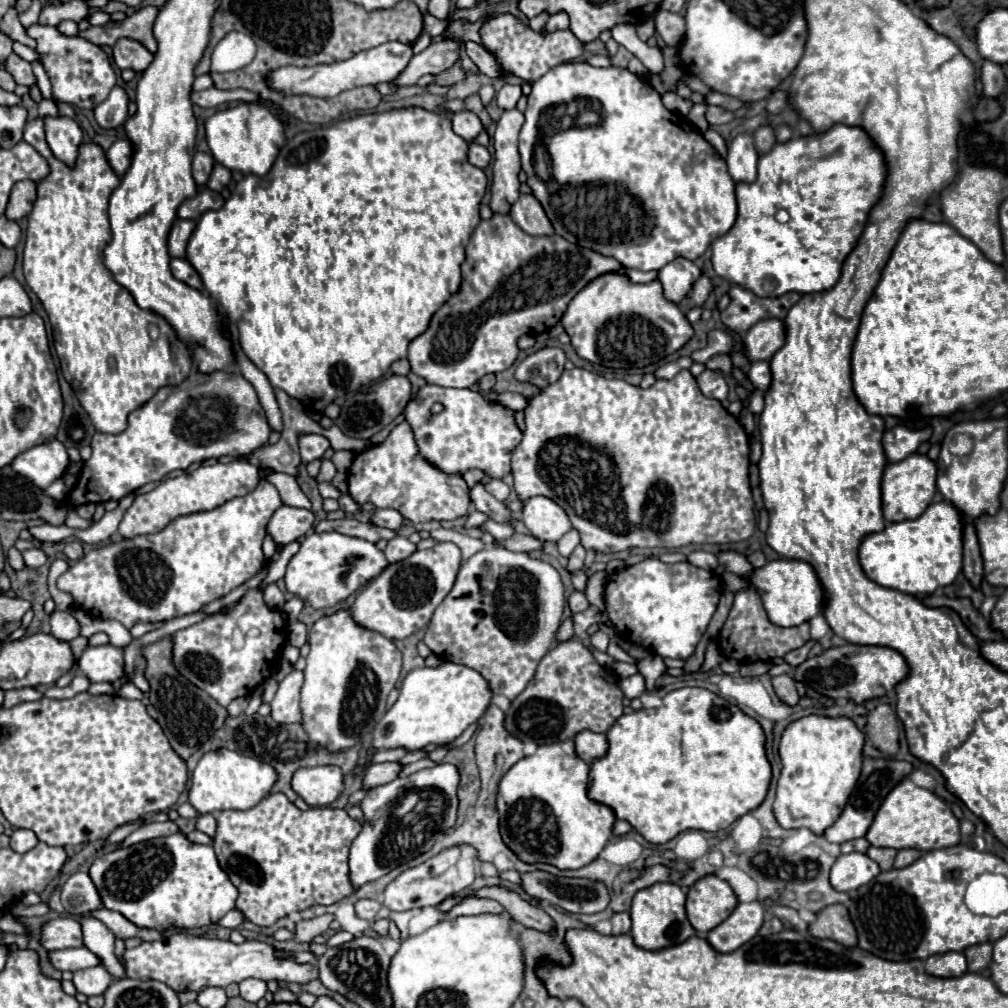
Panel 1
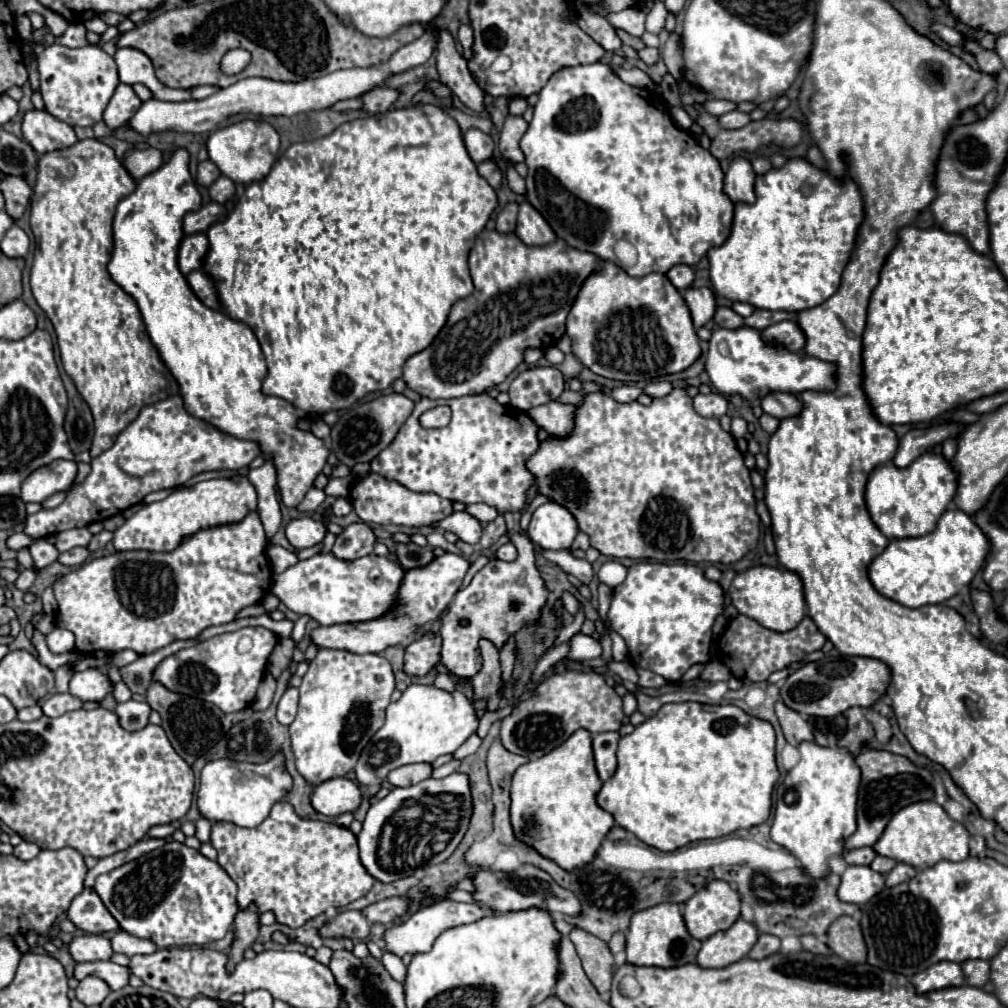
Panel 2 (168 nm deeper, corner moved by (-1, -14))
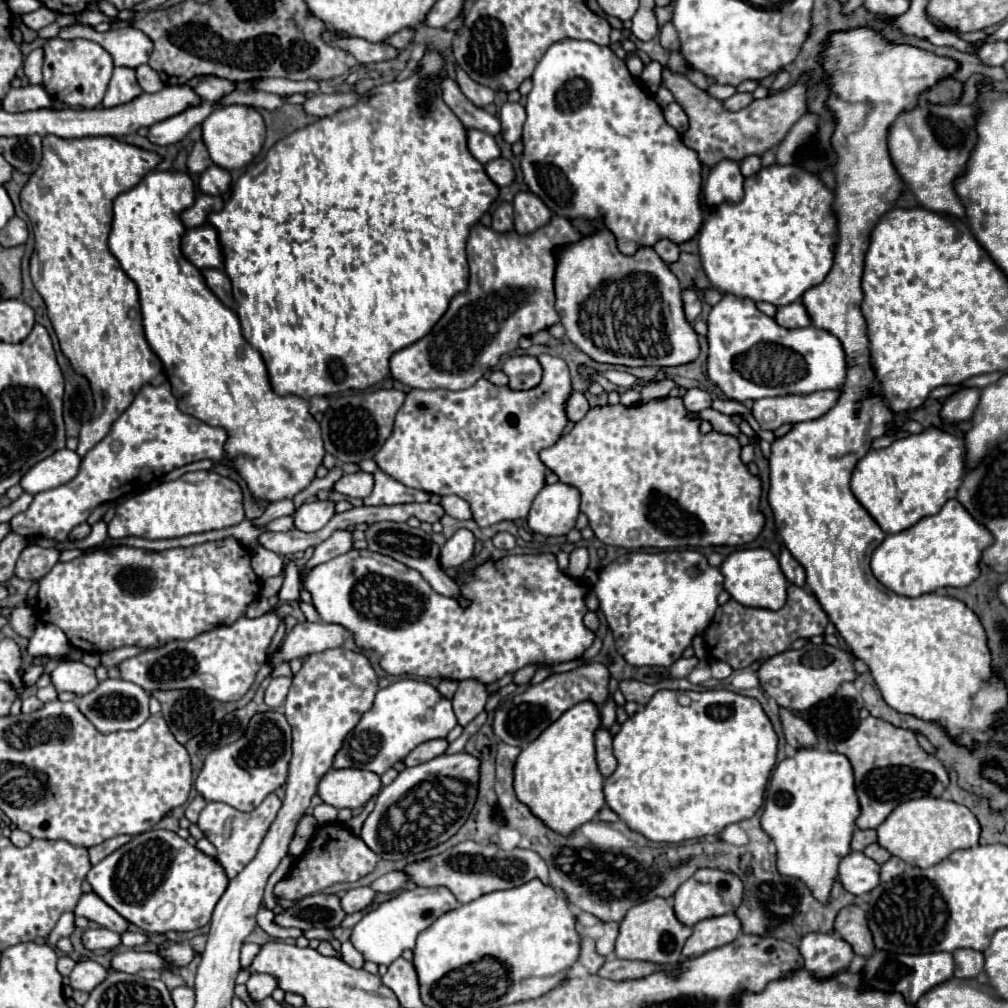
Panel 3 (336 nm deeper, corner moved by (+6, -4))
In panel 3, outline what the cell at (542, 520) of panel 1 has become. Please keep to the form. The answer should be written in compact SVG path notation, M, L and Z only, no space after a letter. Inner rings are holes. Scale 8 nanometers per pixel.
M556 482L544 486L532 502L528 528L544 536L568 534L580 512L580 494L574 486Z

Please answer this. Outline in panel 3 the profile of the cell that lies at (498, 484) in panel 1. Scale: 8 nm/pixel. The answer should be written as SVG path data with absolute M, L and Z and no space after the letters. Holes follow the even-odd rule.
M444 496L442 498L442 508L446 510L448 516L458 518L458 520L470 520L470 504L466 504L466 500L462 500L460 496Z

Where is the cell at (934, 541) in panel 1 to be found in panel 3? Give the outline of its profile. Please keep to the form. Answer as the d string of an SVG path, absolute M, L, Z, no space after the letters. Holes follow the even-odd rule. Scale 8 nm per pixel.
M948 500L936 516L926 516L908 530L902 530L898 534L888 534L884 542L874 550L870 566L872 566L872 574L876 576L876 580L884 584L888 590L900 596L922 596L942 586L954 586L954 588L968 586L978 576L978 560L980 560L982 550L988 548L992 542L994 538L990 536L990 532L982 524L978 524L966 512L966 508L962 508L958 500Z

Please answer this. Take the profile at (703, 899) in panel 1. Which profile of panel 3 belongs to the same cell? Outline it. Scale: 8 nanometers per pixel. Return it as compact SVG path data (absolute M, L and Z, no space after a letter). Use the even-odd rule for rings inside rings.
M702 868L676 890L676 894L674 894L674 912L676 912L676 916L682 924L694 926L700 920L734 912L738 908L738 904L742 902L742 890L744 890L742 880L736 874L724 872L724 870Z

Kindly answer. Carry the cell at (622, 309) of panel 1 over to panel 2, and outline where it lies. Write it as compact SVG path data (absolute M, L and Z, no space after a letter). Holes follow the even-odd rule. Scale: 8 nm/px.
M603 260L585 278L569 310L567 336L573 340L573 354L583 366L599 376L621 382L677 374L701 356L699 336L693 328L689 308L665 274L633 278L617 264Z

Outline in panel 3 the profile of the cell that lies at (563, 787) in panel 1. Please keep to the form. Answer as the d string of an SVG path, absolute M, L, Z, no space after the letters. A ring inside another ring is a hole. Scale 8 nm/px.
M580 702L566 710L534 742L530 742L514 764L516 798L530 808L550 830L570 836L582 824L594 820L606 806L602 774L594 756L594 730L600 728L600 714L592 702Z

